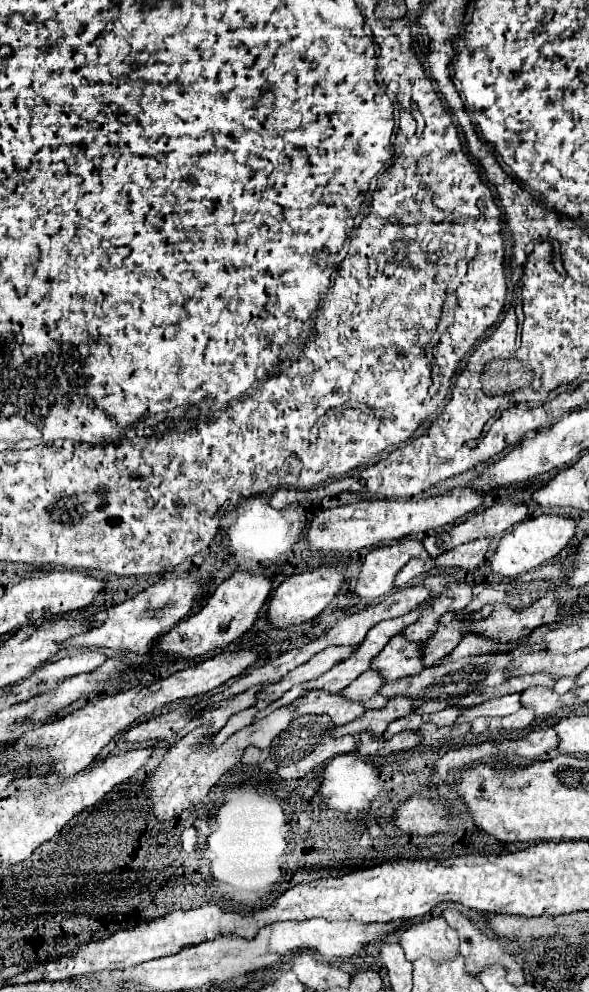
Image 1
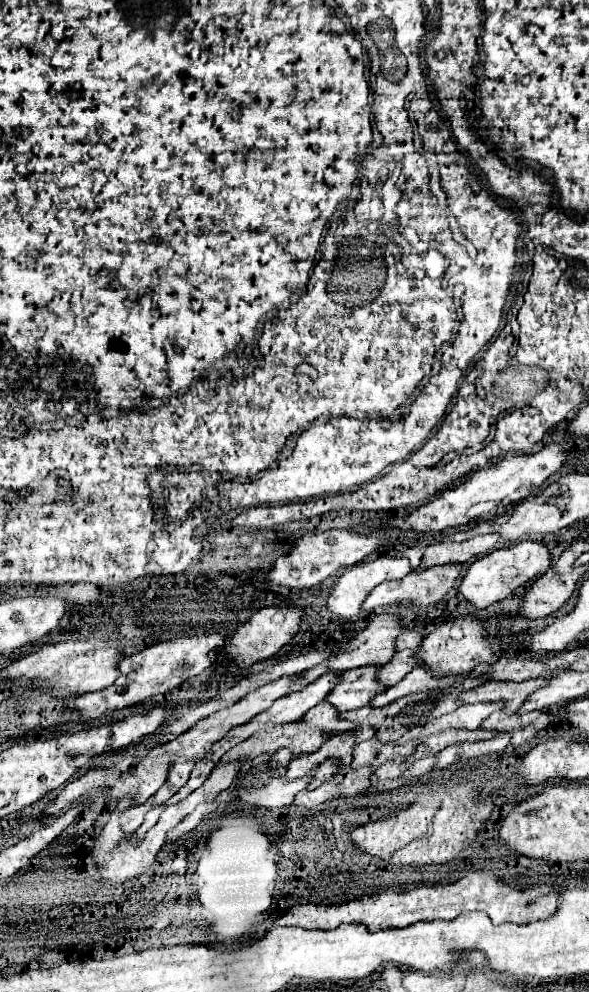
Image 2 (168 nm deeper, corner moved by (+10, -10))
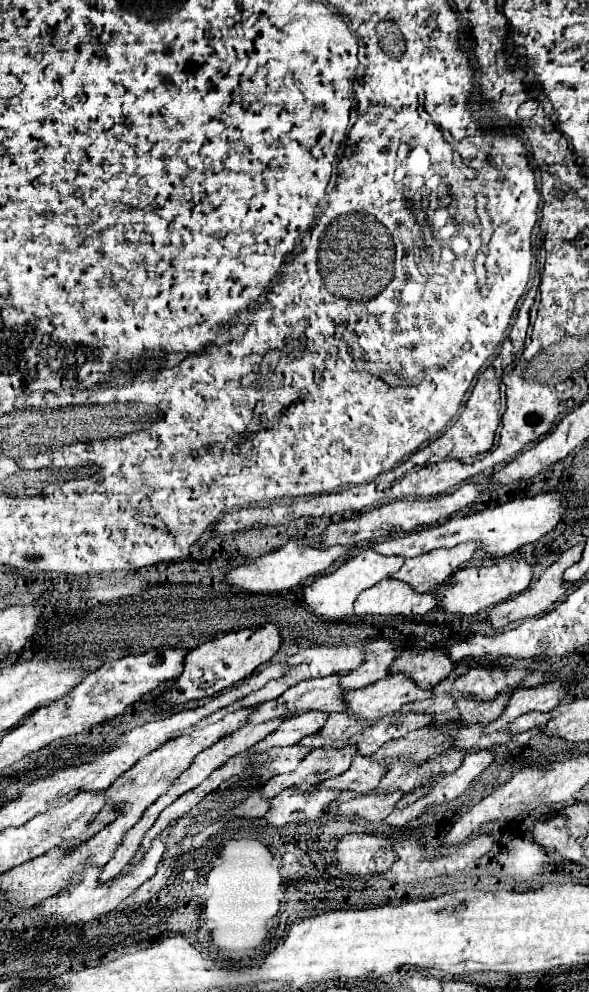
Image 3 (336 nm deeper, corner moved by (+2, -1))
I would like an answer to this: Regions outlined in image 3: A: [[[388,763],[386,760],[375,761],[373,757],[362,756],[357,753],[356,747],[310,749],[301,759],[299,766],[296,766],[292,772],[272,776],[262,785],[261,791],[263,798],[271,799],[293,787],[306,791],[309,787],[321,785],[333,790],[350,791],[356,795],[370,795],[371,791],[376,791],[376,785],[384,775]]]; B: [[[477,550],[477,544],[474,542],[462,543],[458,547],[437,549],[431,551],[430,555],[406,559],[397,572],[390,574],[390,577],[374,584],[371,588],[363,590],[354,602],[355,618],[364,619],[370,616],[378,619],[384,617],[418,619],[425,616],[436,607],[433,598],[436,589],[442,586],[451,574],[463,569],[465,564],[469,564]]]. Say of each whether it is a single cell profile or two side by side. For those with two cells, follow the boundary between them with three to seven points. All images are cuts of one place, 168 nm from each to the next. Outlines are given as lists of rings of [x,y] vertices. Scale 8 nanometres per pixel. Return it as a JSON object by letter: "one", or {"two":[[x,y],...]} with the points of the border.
{"A":{"two":[[356,751],[352,755],[349,767],[345,771],[325,779],[321,784]]},"B":{"two":[[389,577],[406,583],[418,592],[427,591],[432,587],[436,588]]}}

